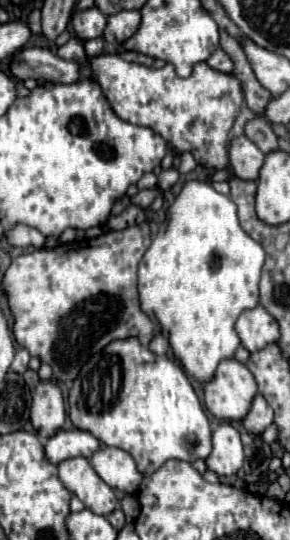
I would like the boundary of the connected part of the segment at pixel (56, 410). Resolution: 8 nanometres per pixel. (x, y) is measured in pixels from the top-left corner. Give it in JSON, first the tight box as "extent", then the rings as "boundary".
{"extent":[30,381,66,439],"boundary":[[[40,381],[30,407],[30,423],[38,431],[42,439],[56,435],[56,431],[64,425],[66,419],[66,405],[62,399],[62,391],[58,385]]]}

